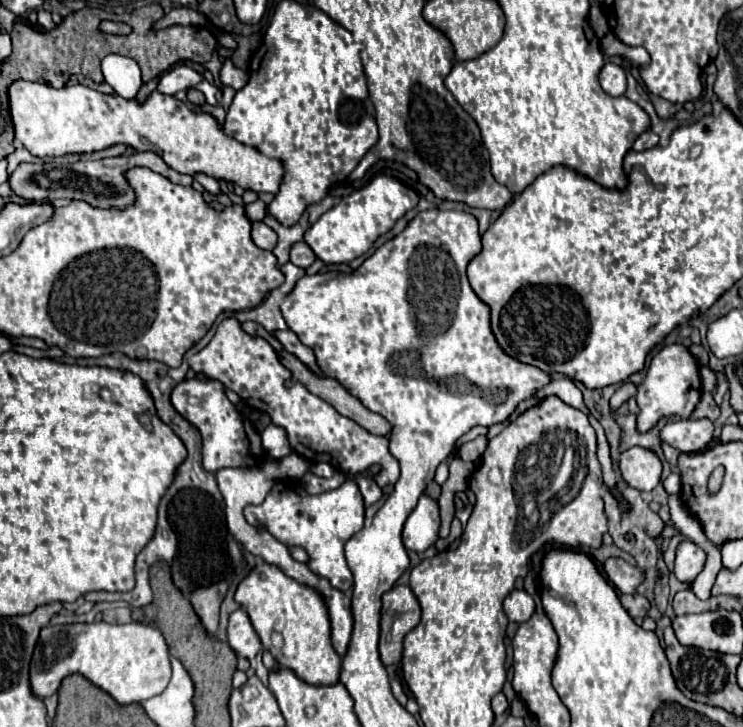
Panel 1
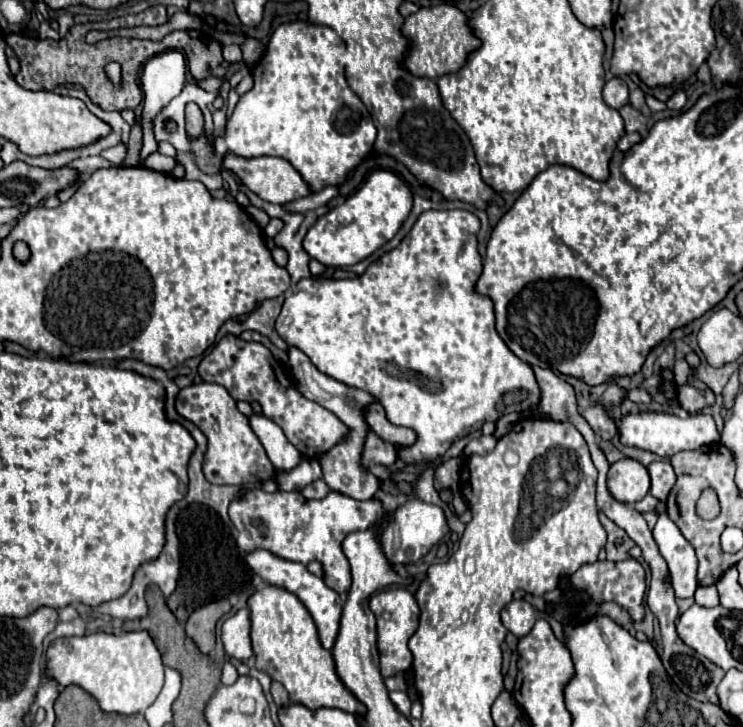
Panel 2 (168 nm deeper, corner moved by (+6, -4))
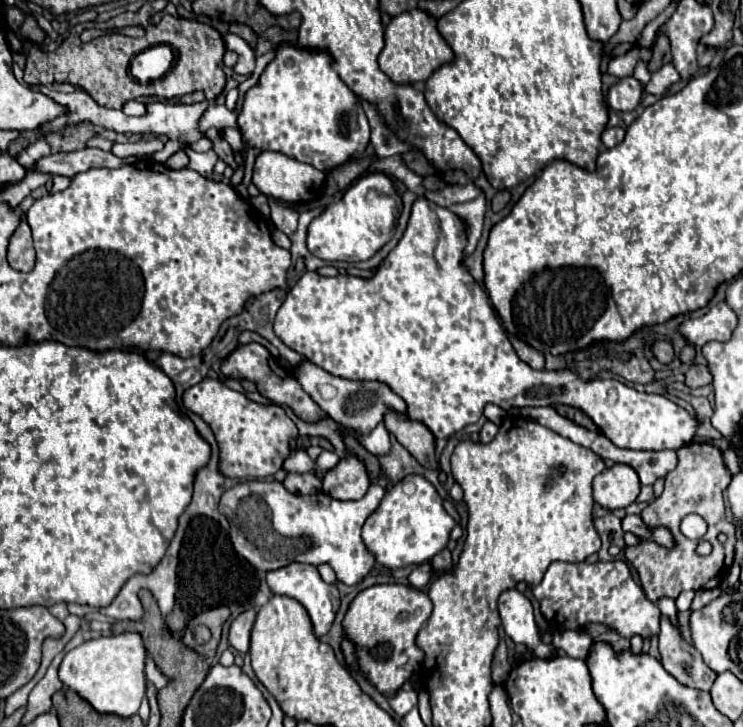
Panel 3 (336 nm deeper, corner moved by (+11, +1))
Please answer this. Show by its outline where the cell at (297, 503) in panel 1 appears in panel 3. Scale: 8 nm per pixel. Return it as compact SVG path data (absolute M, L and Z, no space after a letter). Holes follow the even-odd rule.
M248 480L222 494L220 512L230 522L234 550L256 570L268 572L288 566L290 562L306 562L312 566L328 562L338 582L354 586L376 564L374 554L362 540L362 526L366 518L376 512L384 494L384 488L372 484L360 500L336 500L324 492L312 496L290 494L276 480Z

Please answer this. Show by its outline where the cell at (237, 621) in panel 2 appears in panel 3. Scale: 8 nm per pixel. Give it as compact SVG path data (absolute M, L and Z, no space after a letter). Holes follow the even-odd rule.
M252 608L242 612L240 616L236 616L230 624L230 630L228 630L228 644L238 650L240 654L246 654L248 652L248 646L250 646L250 628L254 624L254 618L256 618L256 610Z

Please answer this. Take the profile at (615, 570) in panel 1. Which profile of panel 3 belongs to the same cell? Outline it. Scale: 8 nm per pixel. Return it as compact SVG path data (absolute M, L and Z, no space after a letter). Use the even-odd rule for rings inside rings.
M624 560L612 562L554 562L546 570L542 582L534 586L534 598L540 602L544 618L558 626L570 630L584 630L588 622L604 622L616 628L622 636L630 638L634 634L652 636L660 628L660 610L650 602L642 586L634 580L630 566Z

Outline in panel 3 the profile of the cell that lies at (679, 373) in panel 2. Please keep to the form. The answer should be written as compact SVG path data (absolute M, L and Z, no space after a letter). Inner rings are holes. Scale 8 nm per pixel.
M664 340L654 342L652 352L654 352L654 356L656 356L662 364L666 364L666 366L672 364L672 360L674 360L674 348L672 348L668 342L664 342Z

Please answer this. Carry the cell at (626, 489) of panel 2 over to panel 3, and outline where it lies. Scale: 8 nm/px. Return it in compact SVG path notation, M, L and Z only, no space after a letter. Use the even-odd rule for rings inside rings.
M614 464L594 478L594 500L608 508L626 508L640 494L640 480L636 470L628 464Z

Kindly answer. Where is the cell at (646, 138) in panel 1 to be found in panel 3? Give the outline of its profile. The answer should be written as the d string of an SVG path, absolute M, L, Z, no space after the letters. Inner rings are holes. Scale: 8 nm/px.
M616 126L616 128L606 128L604 134L602 134L602 142L604 142L606 148L614 148L616 144L620 144L620 142L624 140L624 134L626 134L626 130L620 128L620 126Z

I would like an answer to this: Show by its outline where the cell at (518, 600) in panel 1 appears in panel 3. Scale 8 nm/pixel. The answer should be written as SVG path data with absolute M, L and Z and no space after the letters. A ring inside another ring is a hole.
M506 590L498 602L500 618L506 634L516 642L524 644L532 656L546 659L556 656L556 648L552 644L544 644L540 640L534 612L530 600L518 590Z

